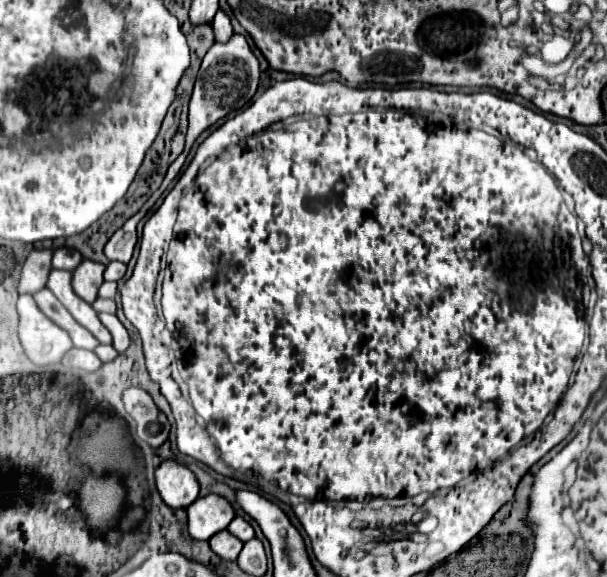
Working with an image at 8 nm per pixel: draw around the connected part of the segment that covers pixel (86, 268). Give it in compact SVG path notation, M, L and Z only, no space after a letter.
M84 259L84 261L76 267L76 271L72 273L72 275L74 275L74 279L72 279L74 293L76 293L78 297L82 297L86 303L94 303L94 299L98 297L98 289L100 289L100 285L104 283L102 273L104 273L104 265L102 265L102 263Z

